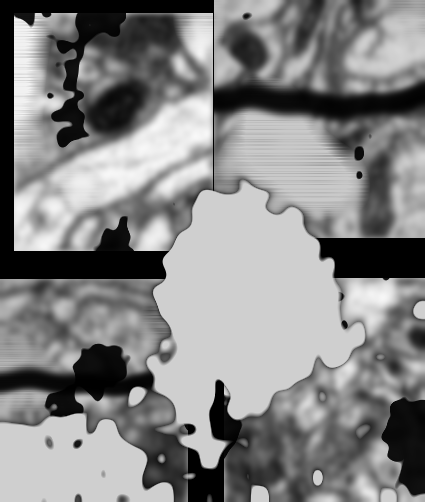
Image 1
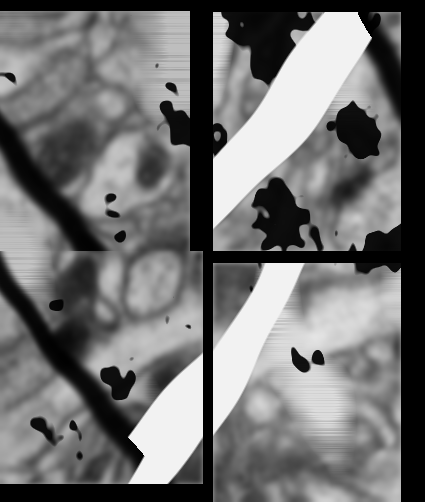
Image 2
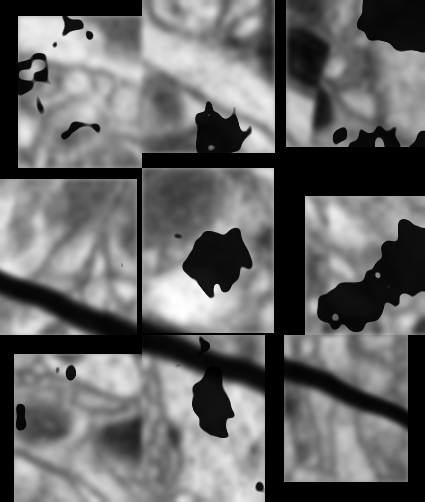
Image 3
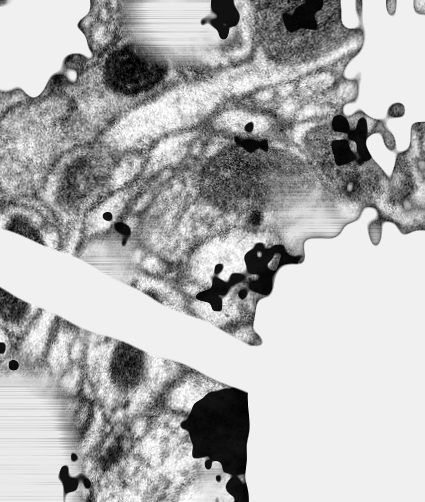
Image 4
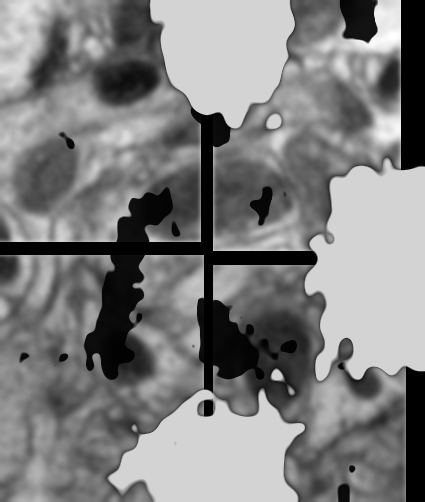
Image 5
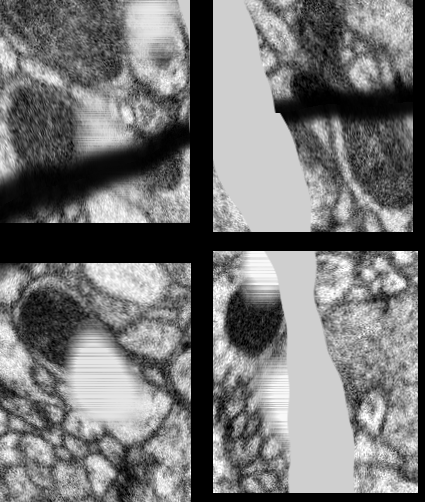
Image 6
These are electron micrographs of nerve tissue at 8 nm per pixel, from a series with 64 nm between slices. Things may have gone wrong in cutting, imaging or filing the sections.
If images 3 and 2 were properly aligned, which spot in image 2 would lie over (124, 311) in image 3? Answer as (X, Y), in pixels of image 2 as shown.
(72, 57)

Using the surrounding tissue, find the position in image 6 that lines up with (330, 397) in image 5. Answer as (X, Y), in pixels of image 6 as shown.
(7, 356)

